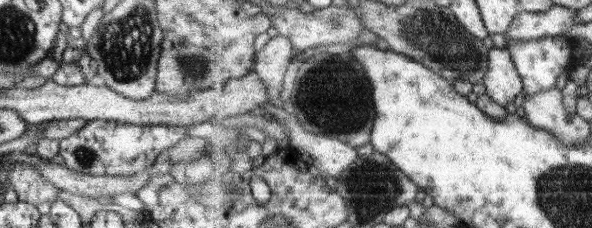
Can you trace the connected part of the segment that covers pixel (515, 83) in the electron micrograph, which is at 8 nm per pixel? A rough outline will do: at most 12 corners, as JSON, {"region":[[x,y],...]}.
{"region":[[508,47],[492,49],[485,85],[501,105],[527,93]]}

